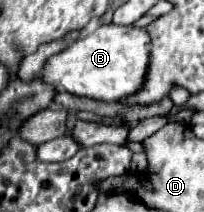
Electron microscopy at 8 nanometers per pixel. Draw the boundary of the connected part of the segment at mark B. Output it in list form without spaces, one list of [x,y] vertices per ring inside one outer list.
[[[101,25],[91,35],[77,39],[65,51],[49,57],[41,69],[41,77],[57,91],[67,91],[77,97],[97,101],[121,101],[143,85],[149,47],[151,39],[147,37],[145,29],[131,25]]]

